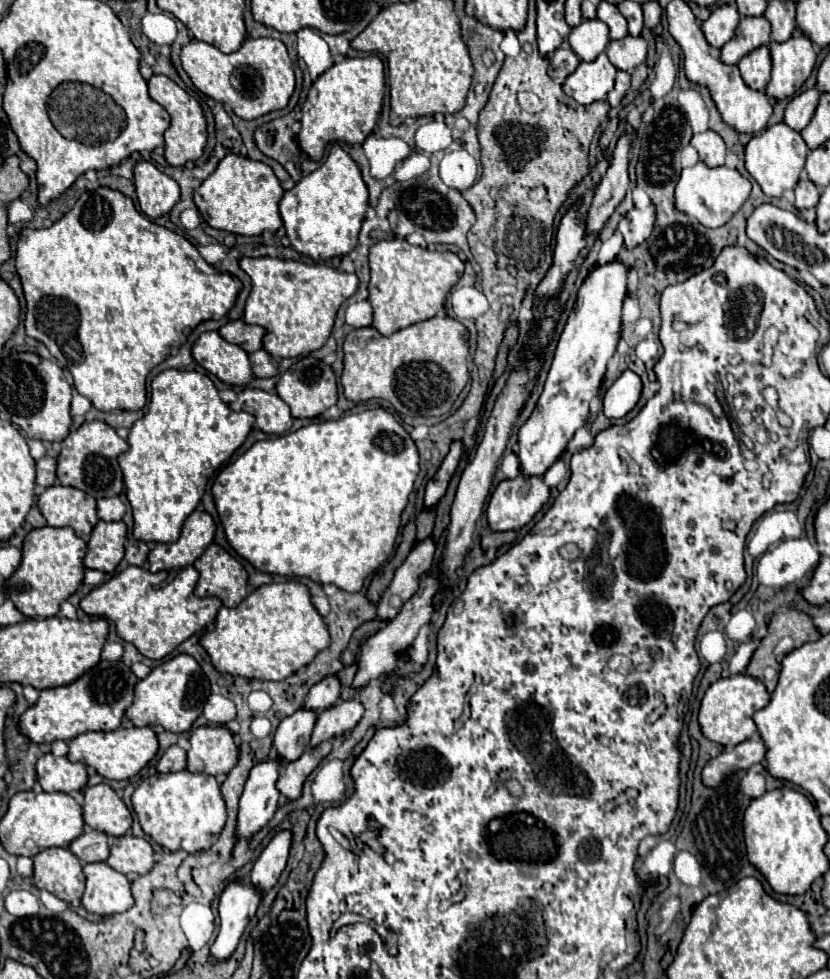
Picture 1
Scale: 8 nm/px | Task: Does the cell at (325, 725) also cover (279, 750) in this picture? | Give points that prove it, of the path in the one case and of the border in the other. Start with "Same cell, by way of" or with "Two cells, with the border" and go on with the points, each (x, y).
Two cells, with the border (309, 747), (312, 732), (314, 726), (316, 725), (317, 713)

